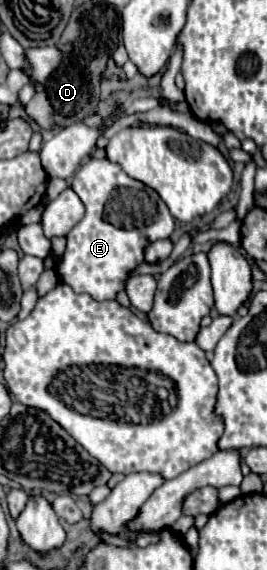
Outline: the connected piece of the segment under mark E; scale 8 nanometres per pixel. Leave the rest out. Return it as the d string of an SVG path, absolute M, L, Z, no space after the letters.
M89 159L83 163L73 181L71 189L79 195L79 199L85 205L85 217L69 231L67 235L67 249L63 253L61 265L57 265L57 273L61 279L73 287L75 293L87 293L97 301L103 299L115 299L115 295L125 289L129 271L135 269L139 263L143 263L143 249L157 239L167 239L173 233L173 217L167 209L167 205L159 199L159 195L145 187L145 183L129 177L117 163L111 163L109 159Z

